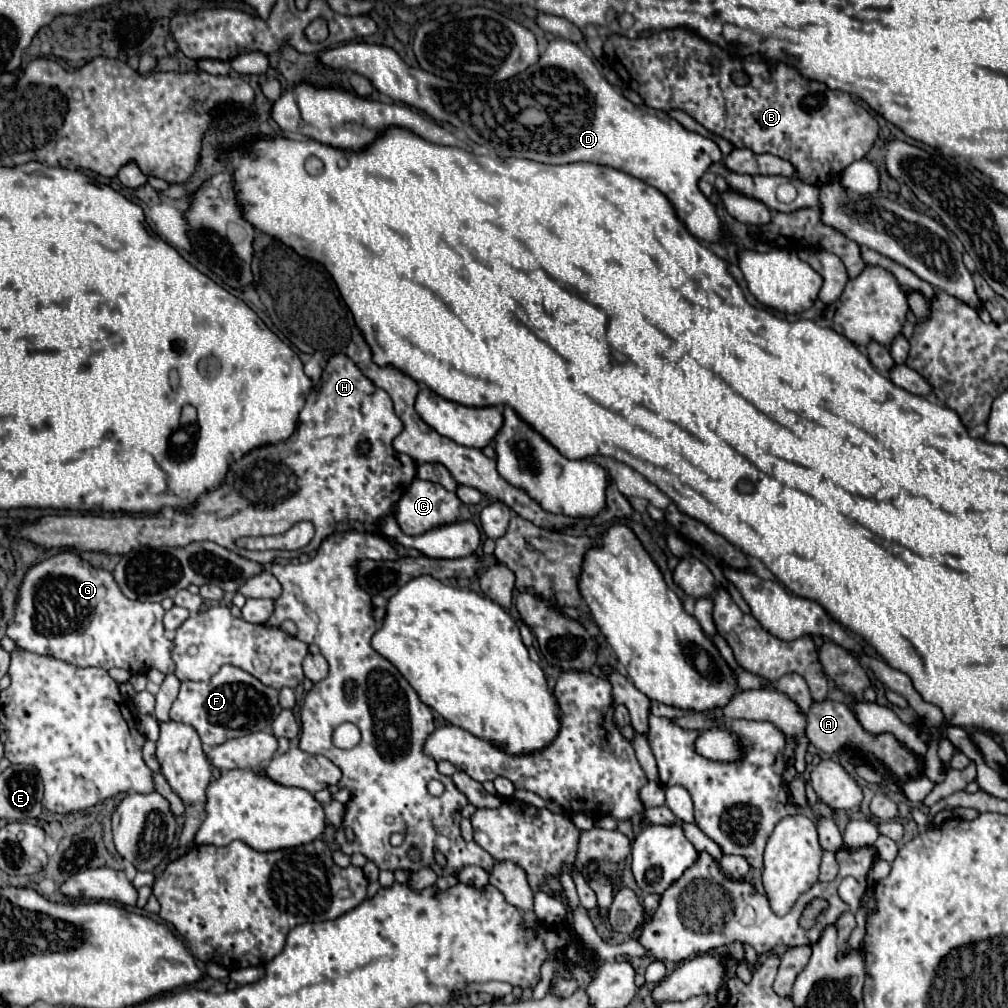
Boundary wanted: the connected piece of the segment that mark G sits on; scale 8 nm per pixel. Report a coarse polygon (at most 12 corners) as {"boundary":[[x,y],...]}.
{"boundary":[[61,551],[27,571],[7,637],[169,675],[159,603]]}

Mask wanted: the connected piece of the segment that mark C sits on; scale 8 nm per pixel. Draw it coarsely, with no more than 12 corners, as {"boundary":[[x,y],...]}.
{"boundary":[[415,479],[395,519],[417,537],[459,519],[461,499]]}

